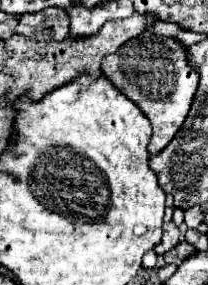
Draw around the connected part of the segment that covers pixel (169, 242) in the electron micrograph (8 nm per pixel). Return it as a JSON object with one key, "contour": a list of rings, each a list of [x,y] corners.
{"contour":[[[168,222],[168,224],[164,224],[162,240],[160,240],[160,244],[156,244],[154,252],[156,252],[158,256],[166,254],[168,250],[172,250],[172,248],[178,244],[178,240],[180,240],[180,232],[178,232],[178,228],[174,226],[174,222]]]}

